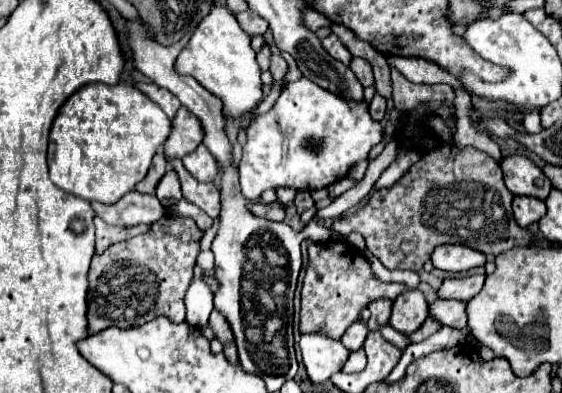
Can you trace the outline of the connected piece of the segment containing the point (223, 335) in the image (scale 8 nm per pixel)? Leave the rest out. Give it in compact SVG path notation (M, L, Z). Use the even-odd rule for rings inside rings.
M213 309L213 313L211 313L211 317L209 317L209 325L211 325L211 329L215 331L215 335L217 335L217 339L223 343L223 353L225 353L225 357L229 359L229 361L239 361L239 357L237 357L237 347L235 347L235 337L233 337L233 331L231 331L231 327L229 327L229 323L227 323L227 319L217 311L217 309Z

